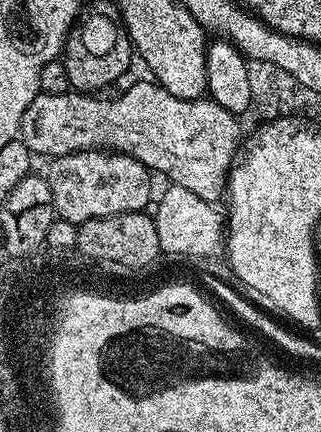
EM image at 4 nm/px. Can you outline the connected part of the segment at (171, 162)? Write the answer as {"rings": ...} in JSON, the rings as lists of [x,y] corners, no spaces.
{"rings":[[[144,77],[144,79],[141,80],[140,83],[135,83],[132,85],[132,87],[125,88],[124,91],[120,93],[119,99],[111,100],[99,98],[103,97],[96,97],[94,94],[91,93],[66,93],[64,95],[46,95],[40,93],[36,95],[33,102],[28,105],[28,107],[25,109],[25,115],[21,117],[18,138],[22,139],[24,145],[26,145],[28,149],[30,149],[30,151],[36,156],[47,155],[46,157],[54,157],[56,155],[71,155],[74,153],[74,151],[93,151],[96,149],[110,149],[121,155],[132,155],[132,157],[134,157],[137,161],[141,161],[147,167],[148,172],[156,173],[155,171],[160,171],[161,174],[167,175],[168,180],[166,182],[168,184],[180,187],[181,189],[189,189],[189,193],[197,193],[197,197],[201,197],[206,201],[206,203],[218,204],[220,200],[224,198],[227,189],[227,176],[231,174],[231,168],[237,158],[237,152],[240,150],[241,147],[241,123],[240,120],[236,118],[236,116],[229,114],[229,112],[225,109],[221,109],[221,105],[217,105],[216,103],[214,103],[214,101],[212,101],[210,97],[204,97],[202,99],[178,99],[177,97],[173,97],[173,93],[169,93],[167,90],[164,89],[164,87],[160,87],[158,83],[152,81],[150,78],[147,77]]]}

